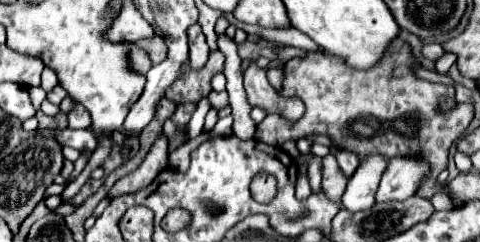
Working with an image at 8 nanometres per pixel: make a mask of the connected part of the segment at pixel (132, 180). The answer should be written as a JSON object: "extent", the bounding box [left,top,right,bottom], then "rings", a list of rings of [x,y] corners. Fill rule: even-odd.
{"extent":[107,135,169,199],"rings":[[[159,135],[159,139],[153,143],[153,147],[149,149],[147,157],[143,159],[143,163],[129,175],[125,175],[123,179],[119,179],[111,191],[107,193],[109,199],[117,197],[117,195],[125,195],[135,191],[137,187],[147,187],[159,173],[161,169],[165,169],[169,163],[169,137],[167,135]]]}

